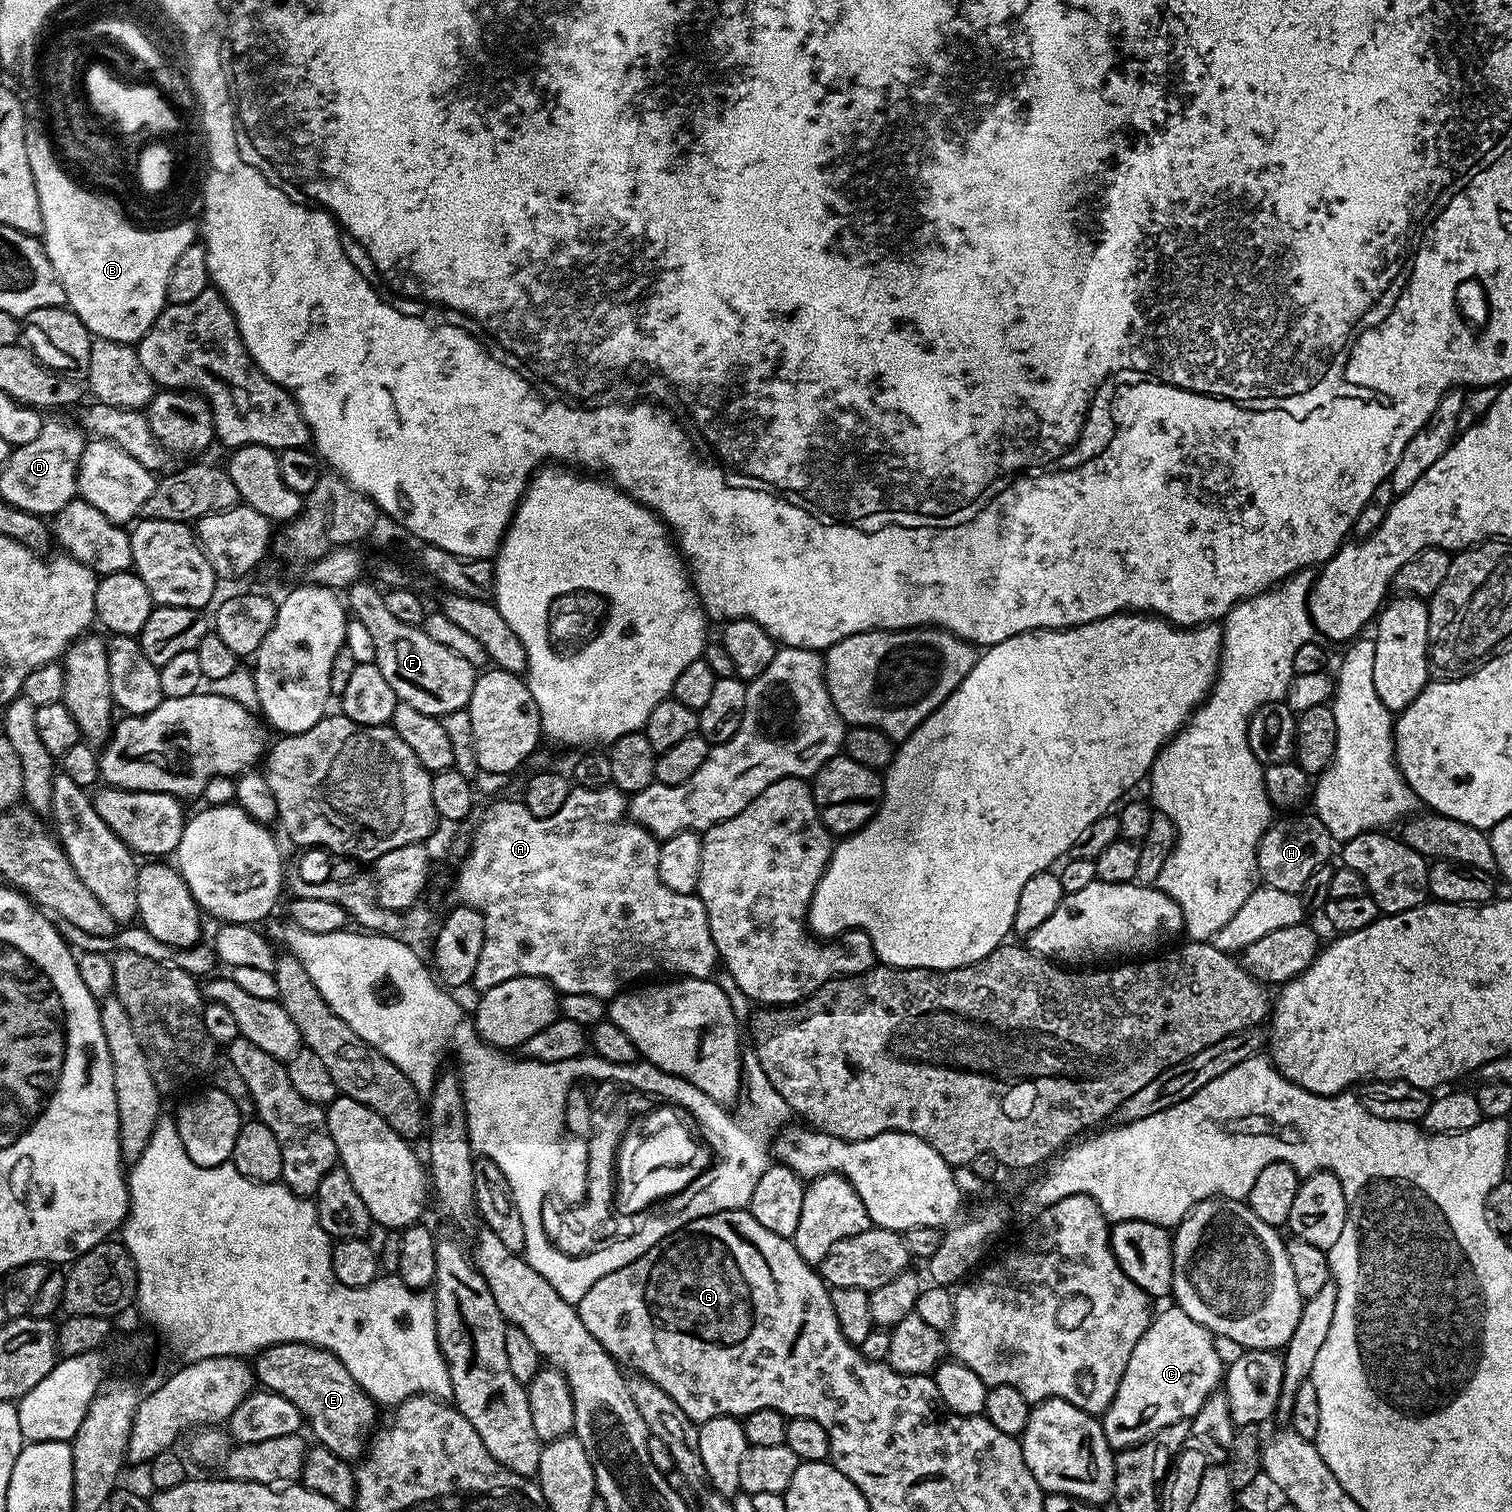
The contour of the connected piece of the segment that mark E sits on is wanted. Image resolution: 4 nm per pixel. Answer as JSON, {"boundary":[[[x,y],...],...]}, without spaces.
{"boundary":[[[272,1344],[255,1357],[254,1376],[267,1391],[282,1394],[298,1406],[303,1423],[312,1427],[323,1447],[342,1458],[359,1457],[365,1451],[377,1427],[378,1405],[335,1354],[314,1344]]]}

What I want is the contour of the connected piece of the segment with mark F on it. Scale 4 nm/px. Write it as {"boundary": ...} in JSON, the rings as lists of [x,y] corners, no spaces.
{"boundary":[[[361,578],[346,590],[346,608],[362,626],[366,626],[370,639],[374,642],[375,664],[382,670],[382,678],[390,682],[397,701],[422,710],[437,718],[450,714],[459,708],[467,708],[470,694],[474,694],[474,682],[478,672],[466,658],[458,658],[454,650],[434,642],[424,633],[423,627],[406,626],[398,622],[384,601],[384,592],[376,589],[377,585],[367,578]]]}

